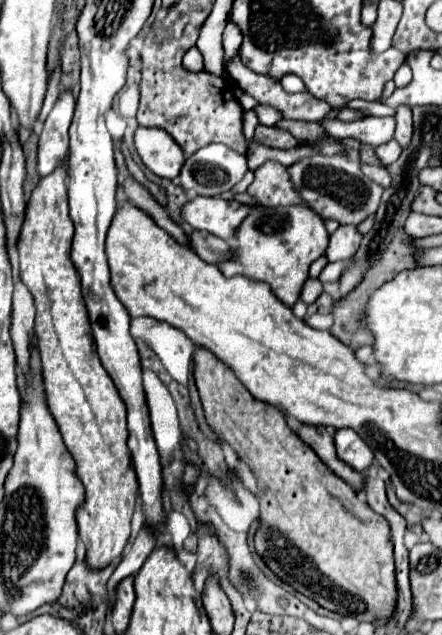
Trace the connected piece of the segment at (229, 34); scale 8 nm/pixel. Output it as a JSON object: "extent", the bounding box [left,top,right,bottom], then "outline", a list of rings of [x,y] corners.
{"extent":[222,22,242,62],"outline":[[[228,22],[226,28],[224,28],[224,34],[222,34],[222,46],[224,46],[224,62],[234,58],[238,54],[238,48],[242,44],[242,34],[238,30],[236,24]]]}

